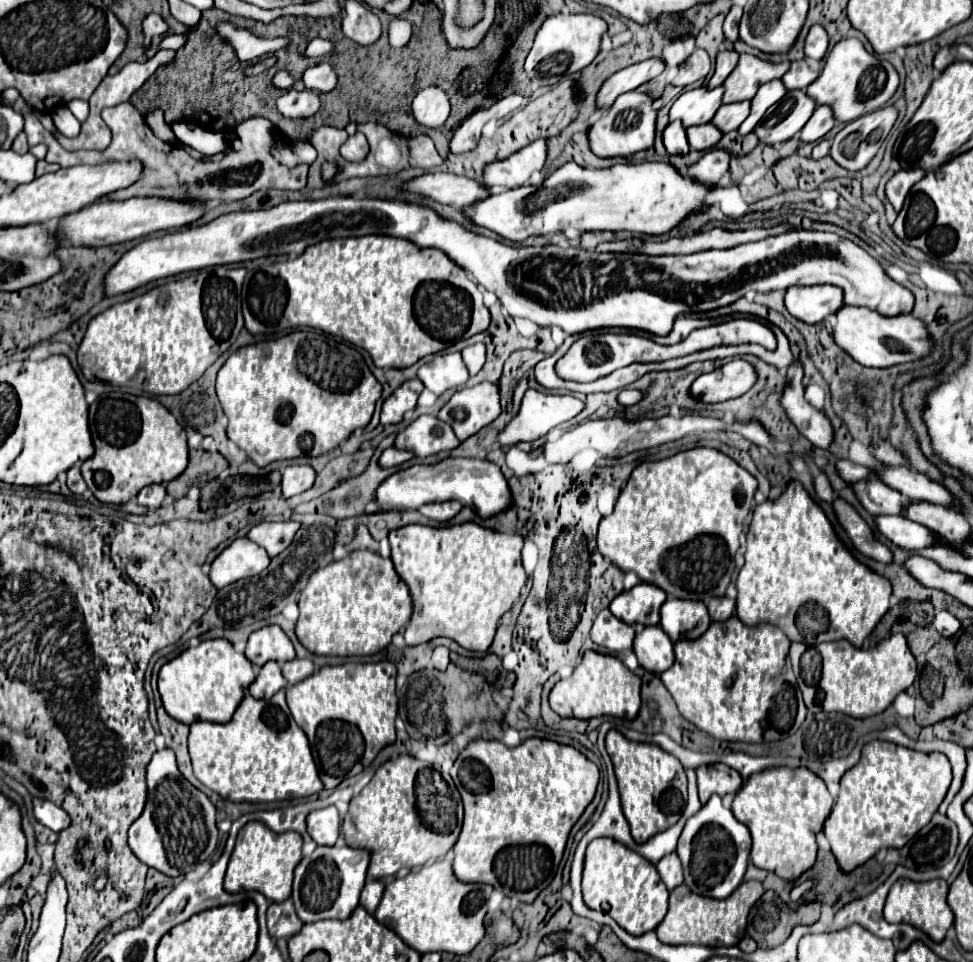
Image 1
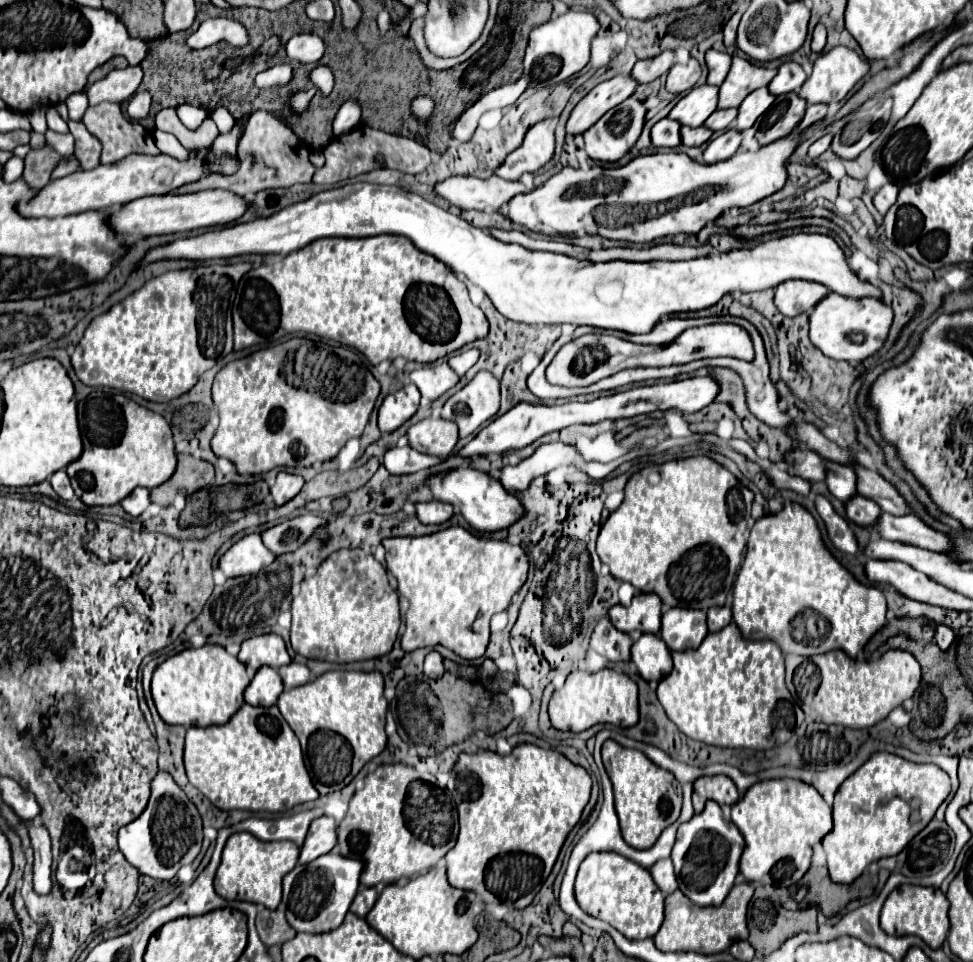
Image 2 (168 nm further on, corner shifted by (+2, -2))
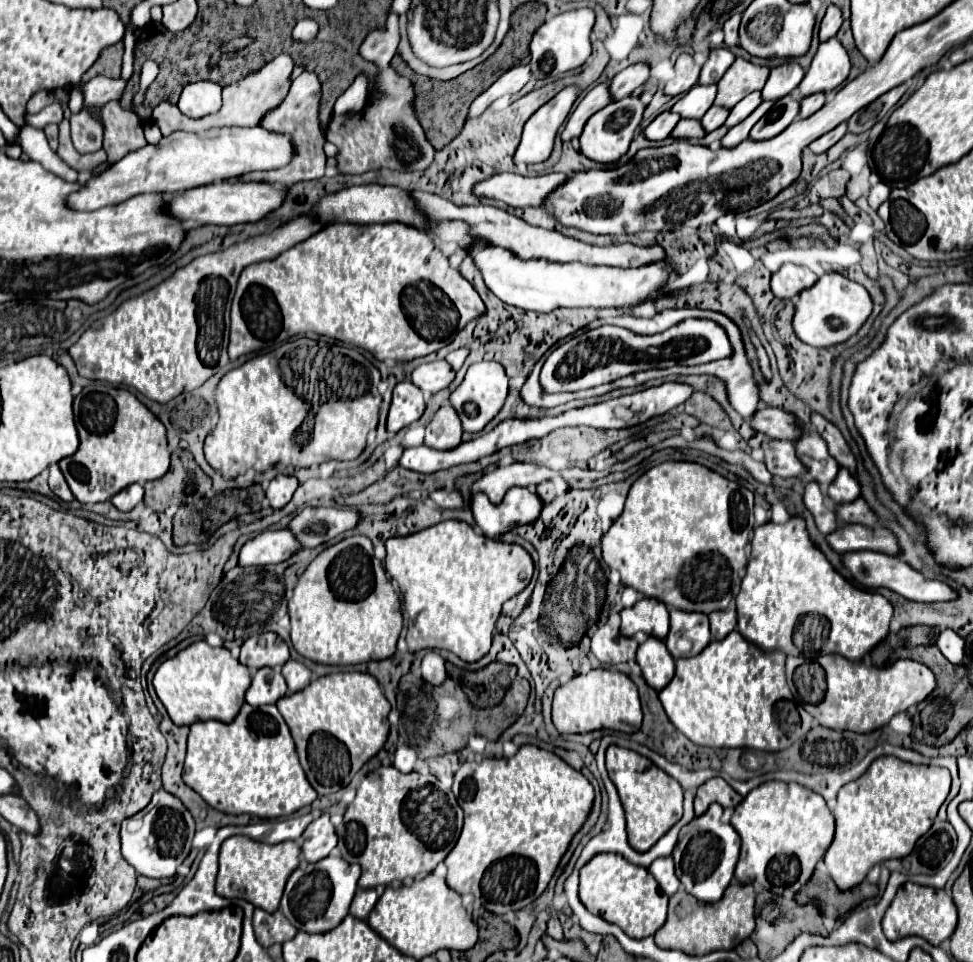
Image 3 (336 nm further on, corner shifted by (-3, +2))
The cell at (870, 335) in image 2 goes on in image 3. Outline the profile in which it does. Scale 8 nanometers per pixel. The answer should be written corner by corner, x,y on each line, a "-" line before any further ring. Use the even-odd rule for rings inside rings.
827,272
811,288
799,292
793,314
793,332
805,344
825,348
845,342
849,336
853,336
861,328
861,324
869,318
869,314
871,314
871,298
867,290
861,284
847,280
837,272

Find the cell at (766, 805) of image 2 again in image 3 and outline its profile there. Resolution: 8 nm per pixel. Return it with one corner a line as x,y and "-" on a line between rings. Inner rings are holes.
765,782
761,786
757,786
755,790
751,790
745,800
735,808
733,818
731,818
731,826
737,830
737,834
741,836
741,856
735,868
735,878
741,884
761,884
765,890
773,892
773,894
783,894
787,888
791,894
797,894
811,878
815,864
819,862
819,858
823,858
823,854
827,852
829,844
833,842
833,832
835,832
835,820
831,810
827,808
825,800
791,782

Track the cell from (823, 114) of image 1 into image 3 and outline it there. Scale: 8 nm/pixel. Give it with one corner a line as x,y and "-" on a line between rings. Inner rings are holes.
823,92
805,96
805,98
801,98
801,102
799,102
799,116
801,116
801,118
809,118
809,116
811,116
813,112
817,112
823,104
825,104
825,94
823,94

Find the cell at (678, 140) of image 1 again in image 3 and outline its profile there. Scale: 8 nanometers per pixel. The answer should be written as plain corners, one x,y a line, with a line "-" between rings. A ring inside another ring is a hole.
661,112
647,128
645,128
645,136
647,140
665,140
669,136
669,132
673,130
673,124
677,124
681,116
673,114
673,112

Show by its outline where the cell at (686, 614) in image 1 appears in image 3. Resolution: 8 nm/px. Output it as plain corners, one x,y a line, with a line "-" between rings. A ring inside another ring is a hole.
671,610
671,630
665,646
675,658
697,656
711,642
709,620
699,612

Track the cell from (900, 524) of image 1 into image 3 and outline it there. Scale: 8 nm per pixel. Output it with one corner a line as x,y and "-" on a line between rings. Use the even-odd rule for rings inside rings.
839,468
835,480
829,484
829,490
827,490
829,498
833,498
837,504
845,502
845,500
855,500
859,498
861,490
859,490
859,484
857,480
851,476
851,472
847,468

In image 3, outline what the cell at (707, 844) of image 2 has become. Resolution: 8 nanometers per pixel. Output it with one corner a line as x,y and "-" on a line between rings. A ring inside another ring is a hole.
711,804
703,816
693,818
681,830
679,842
675,844
675,850
673,850
677,878
681,880
683,888
701,902
717,902
723,896
725,888
733,878
733,870
739,858
741,838
737,836
731,824
721,822
721,814
723,814
723,808
719,804

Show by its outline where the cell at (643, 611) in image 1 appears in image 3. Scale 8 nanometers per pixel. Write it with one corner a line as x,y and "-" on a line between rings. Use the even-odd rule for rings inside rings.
643,598
639,600
635,606
625,608
621,612
621,634
623,636
635,636
637,632
645,632
647,636
657,636
657,638
665,638
669,632
669,610
665,604
661,604
659,600
653,598

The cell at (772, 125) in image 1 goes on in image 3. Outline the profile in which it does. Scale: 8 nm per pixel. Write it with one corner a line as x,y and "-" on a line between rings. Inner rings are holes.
783,96
775,102
775,106
753,126
749,132
751,140
769,140
783,132
797,118
797,100
791,96

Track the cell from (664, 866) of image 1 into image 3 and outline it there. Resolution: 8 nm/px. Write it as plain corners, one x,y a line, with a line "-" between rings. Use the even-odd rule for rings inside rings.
667,856
667,858
657,858
651,866
649,866
649,872
653,874
653,878
659,882
661,890
667,894
667,896
673,896
681,882
677,880
675,876
675,868
673,868
673,858

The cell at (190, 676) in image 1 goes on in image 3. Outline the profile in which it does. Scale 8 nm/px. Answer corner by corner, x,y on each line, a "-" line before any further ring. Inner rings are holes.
205,640
193,642
177,656
165,660
153,678
155,692
177,726
191,726
199,720
231,722
245,702
249,684
251,674
247,666
235,660
227,648
211,648

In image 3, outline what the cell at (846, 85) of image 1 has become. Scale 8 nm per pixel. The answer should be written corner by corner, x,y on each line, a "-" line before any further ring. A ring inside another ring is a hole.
837,38
821,42
801,84
790,95
800,101
801,96
809,96
813,92
831,92
845,82
849,70
851,70
851,62
841,42

